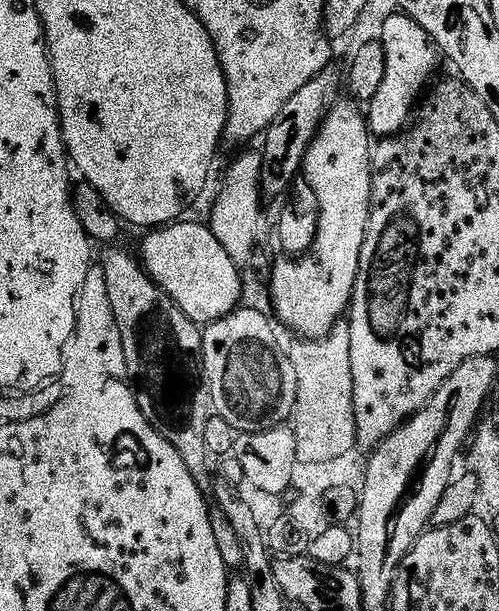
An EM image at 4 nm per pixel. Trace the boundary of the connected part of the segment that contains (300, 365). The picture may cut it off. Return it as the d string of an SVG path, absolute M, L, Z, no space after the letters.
M341 320L336 327L319 340L300 340L290 350L288 359L294 364L294 376L298 376L298 400L294 415L296 431L296 460L302 464L328 466L338 456L357 449L356 421L354 420L354 372L350 372L350 332L347 321Z

